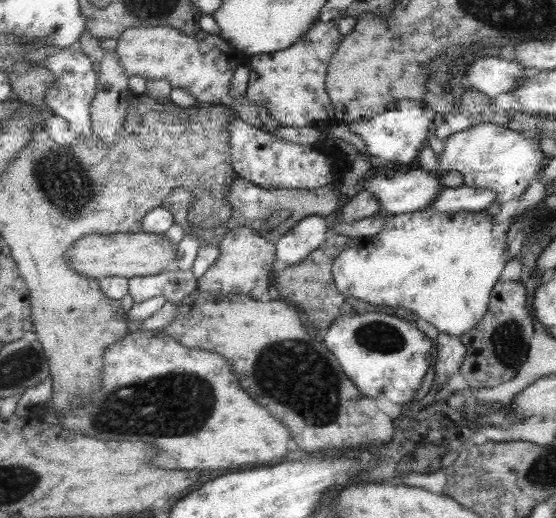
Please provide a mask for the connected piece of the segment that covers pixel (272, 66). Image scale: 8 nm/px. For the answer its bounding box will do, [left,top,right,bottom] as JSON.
[244,21,342,126]

